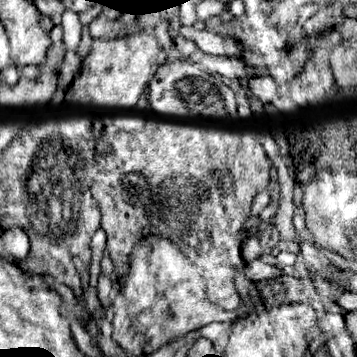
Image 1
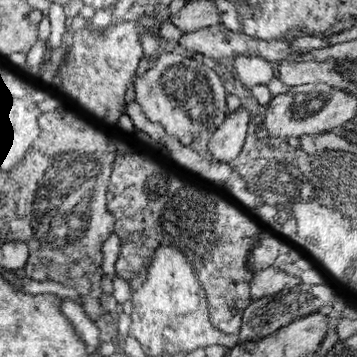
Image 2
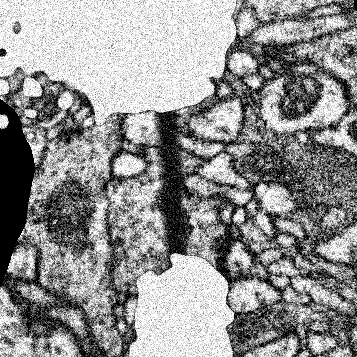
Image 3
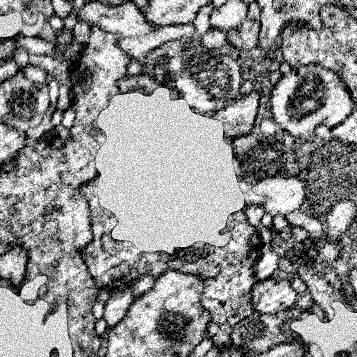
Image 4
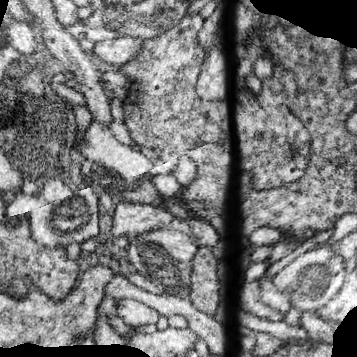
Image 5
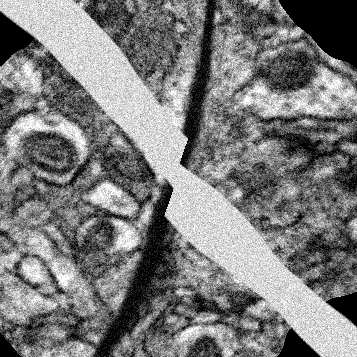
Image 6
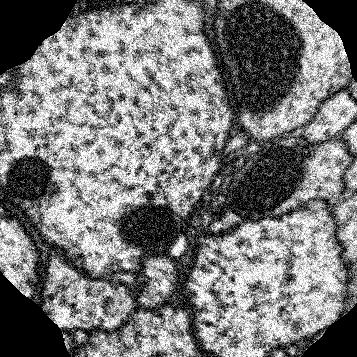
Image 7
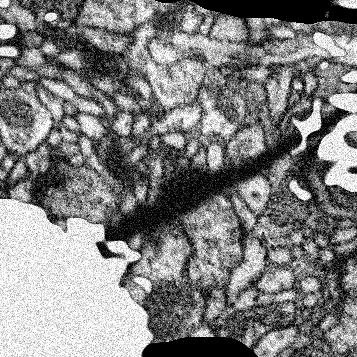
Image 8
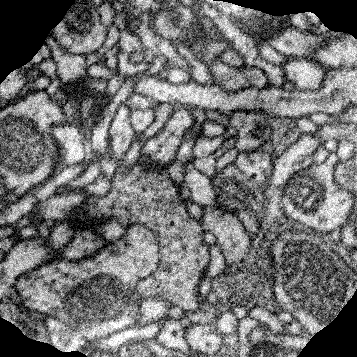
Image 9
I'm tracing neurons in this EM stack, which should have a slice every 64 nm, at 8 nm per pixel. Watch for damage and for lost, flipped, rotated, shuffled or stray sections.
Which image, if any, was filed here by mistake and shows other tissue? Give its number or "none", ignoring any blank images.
7

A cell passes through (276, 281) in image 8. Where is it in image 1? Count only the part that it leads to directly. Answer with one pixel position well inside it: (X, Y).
(256, 271)

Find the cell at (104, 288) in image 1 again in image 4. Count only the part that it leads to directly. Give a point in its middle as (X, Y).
(122, 301)

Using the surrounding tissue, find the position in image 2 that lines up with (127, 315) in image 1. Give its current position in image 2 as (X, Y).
(145, 312)

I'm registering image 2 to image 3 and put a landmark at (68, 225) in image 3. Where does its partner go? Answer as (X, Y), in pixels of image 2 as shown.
(58, 220)

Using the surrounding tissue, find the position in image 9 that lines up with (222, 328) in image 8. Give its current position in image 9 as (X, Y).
(131, 343)

